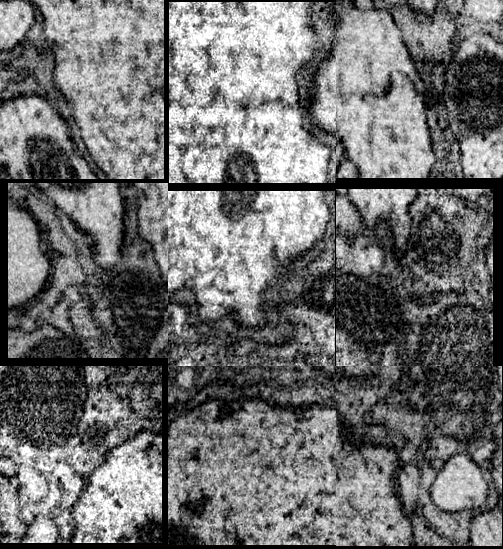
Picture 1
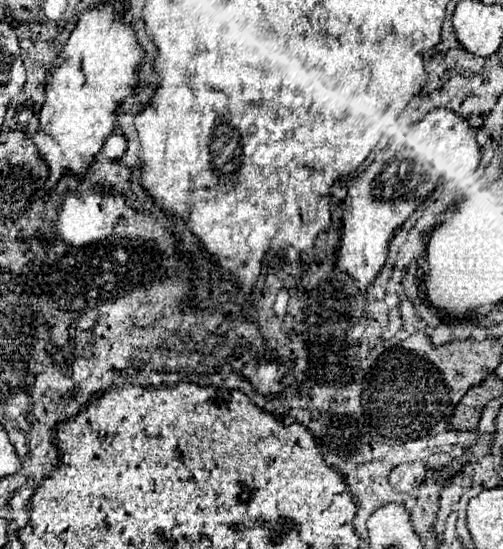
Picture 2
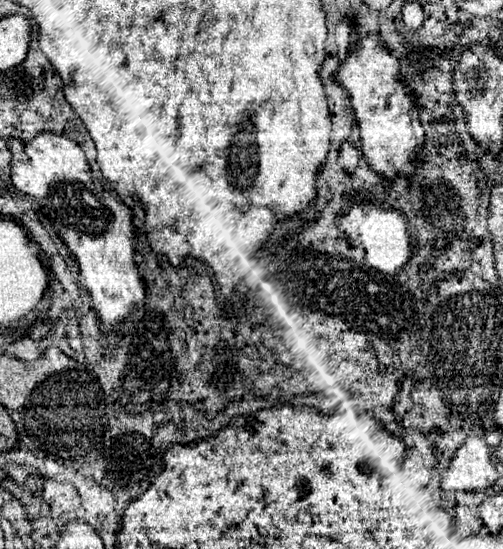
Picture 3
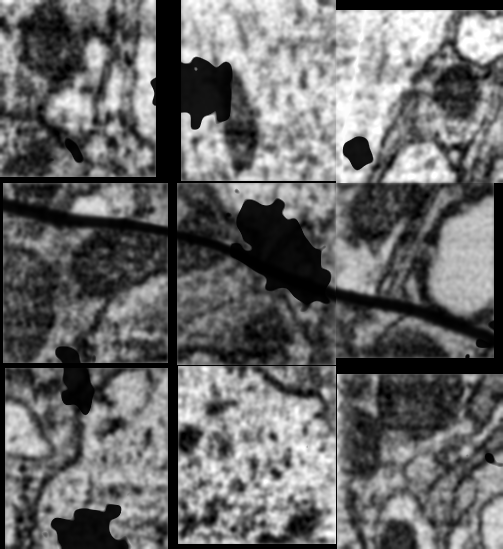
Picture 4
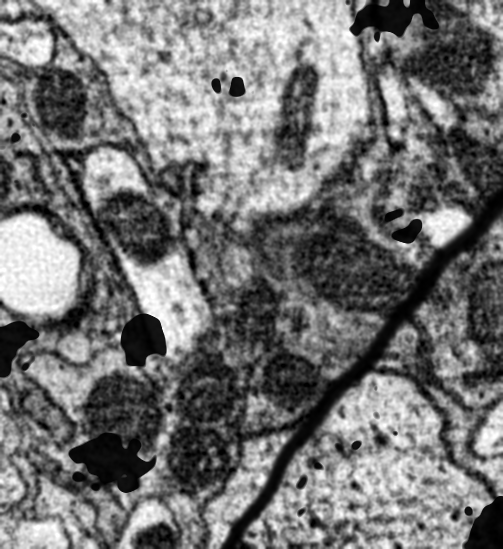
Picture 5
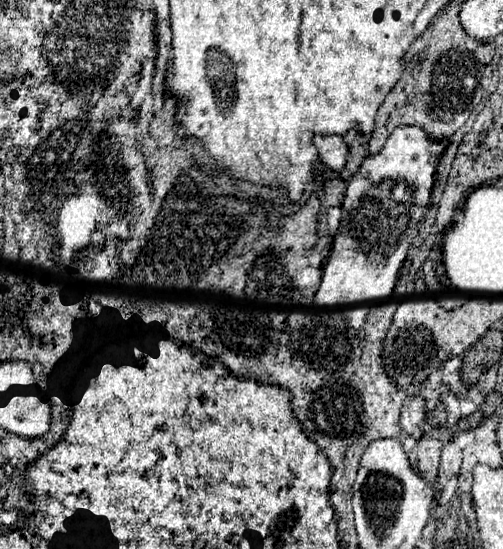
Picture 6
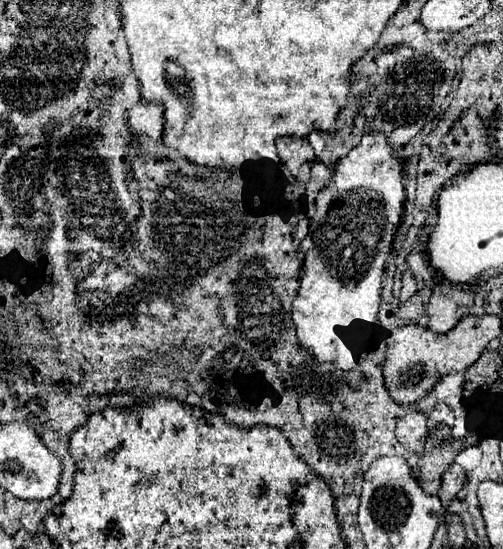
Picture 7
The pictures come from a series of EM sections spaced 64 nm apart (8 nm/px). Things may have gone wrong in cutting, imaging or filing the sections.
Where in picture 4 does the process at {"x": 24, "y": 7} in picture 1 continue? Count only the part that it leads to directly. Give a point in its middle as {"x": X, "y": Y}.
{"x": 481, "y": 40}

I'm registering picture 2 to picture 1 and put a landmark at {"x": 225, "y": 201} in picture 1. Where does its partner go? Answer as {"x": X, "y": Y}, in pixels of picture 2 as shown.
{"x": 239, "y": 178}

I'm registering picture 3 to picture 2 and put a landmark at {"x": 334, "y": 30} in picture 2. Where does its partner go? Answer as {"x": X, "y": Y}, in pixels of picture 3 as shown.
{"x": 145, "y": 43}

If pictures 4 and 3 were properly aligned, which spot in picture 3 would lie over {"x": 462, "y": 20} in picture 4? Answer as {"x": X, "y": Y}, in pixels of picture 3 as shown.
{"x": 19, "y": 21}

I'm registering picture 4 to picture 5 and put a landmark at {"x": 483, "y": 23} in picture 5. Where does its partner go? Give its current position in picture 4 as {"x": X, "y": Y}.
{"x": 22, "y": 12}

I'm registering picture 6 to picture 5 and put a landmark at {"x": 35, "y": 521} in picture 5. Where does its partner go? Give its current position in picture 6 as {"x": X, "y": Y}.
{"x": 498, "y": 472}

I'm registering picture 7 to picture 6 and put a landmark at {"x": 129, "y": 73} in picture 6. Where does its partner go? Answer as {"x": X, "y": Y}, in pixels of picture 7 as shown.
{"x": 87, "y": 95}

